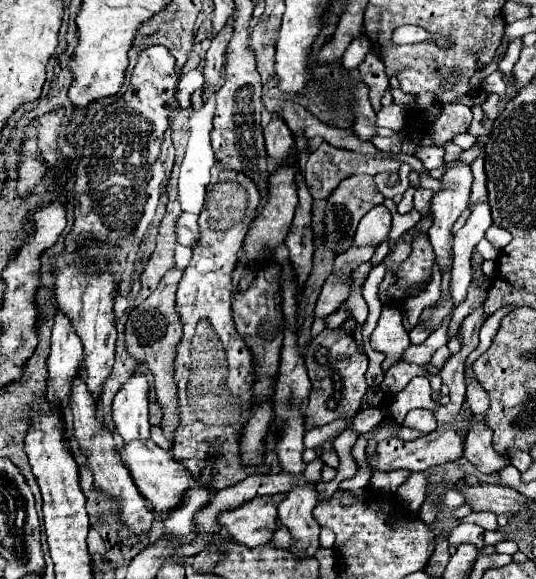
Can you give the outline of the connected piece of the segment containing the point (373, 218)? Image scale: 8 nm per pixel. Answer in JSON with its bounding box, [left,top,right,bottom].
[355,206,391,244]

